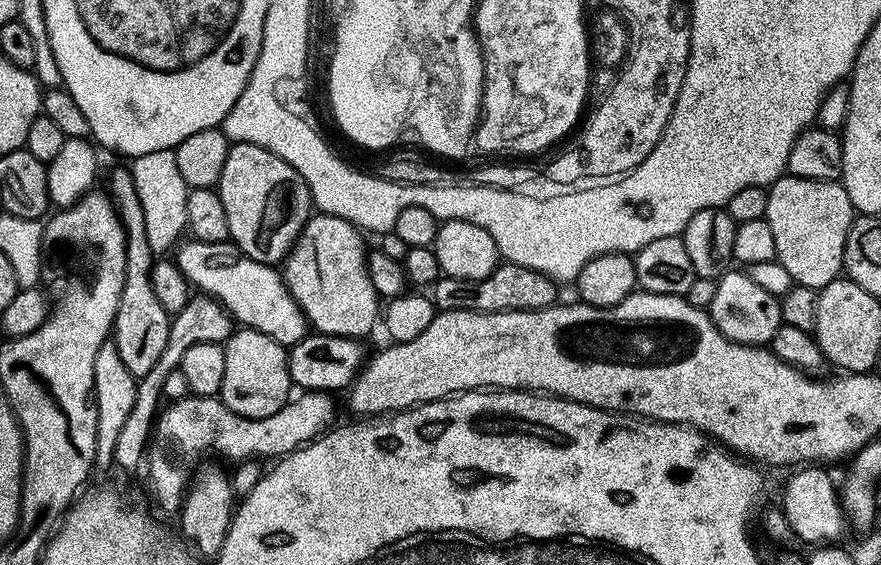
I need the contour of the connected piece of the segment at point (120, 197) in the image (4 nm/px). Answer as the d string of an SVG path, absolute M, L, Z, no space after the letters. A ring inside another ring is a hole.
M131 167L116 168L112 172L112 188L110 195L118 205L120 224L124 227L128 250L126 256L126 278L122 286L122 298L118 302L116 320L112 323L111 343L118 350L118 358L130 374L137 378L146 375L154 367L154 362L162 355L166 347L166 338L170 338L172 325L170 314L154 294L152 285L152 265L154 257L150 250L150 242L146 238L146 226L138 192L134 186Z

